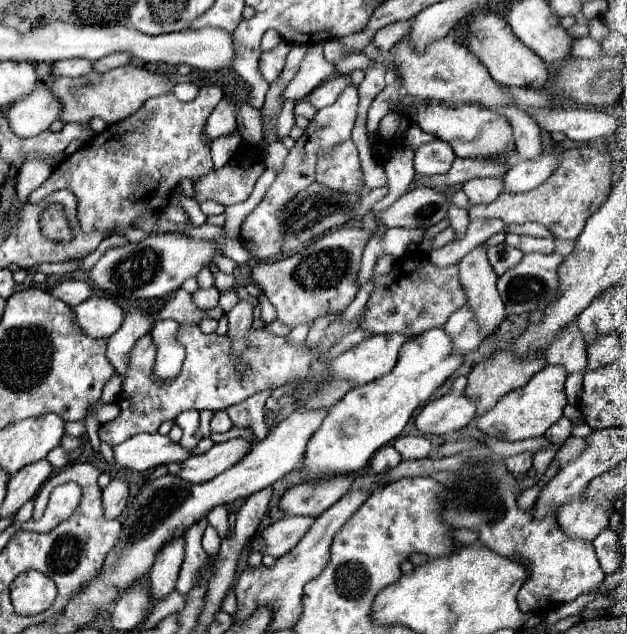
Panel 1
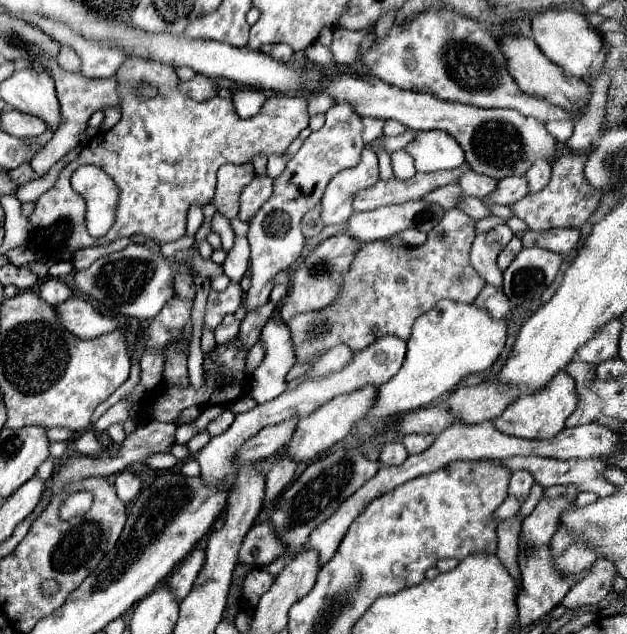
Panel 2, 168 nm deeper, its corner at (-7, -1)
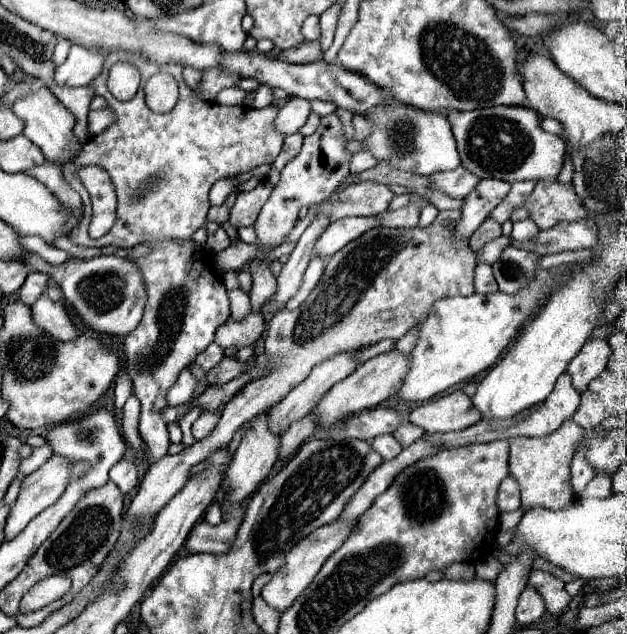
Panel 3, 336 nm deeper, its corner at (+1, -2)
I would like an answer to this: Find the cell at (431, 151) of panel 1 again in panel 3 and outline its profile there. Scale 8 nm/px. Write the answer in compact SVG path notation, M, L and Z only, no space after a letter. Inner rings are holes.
M379 104L367 114L367 120L373 122L371 134L363 140L363 148L371 152L379 162L389 162L395 170L411 172L411 174L433 174L441 170L453 170L461 164L455 136L451 132L451 124L441 112L417 110L409 104Z

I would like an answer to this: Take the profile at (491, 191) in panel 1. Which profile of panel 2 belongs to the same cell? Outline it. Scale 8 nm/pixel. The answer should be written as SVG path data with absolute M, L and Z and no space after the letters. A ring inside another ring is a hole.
M467 169L463 173L463 177L459 179L459 185L461 185L465 195L477 197L477 199L485 199L487 195L491 195L491 191L495 191L497 181L495 179L487 179L487 175L479 175L479 173Z

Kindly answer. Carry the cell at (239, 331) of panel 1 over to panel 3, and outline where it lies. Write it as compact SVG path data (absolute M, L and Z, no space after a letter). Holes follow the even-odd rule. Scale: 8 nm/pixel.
M329 114L329 116L321 118L317 132L311 136L305 136L301 154L283 168L279 184L273 188L271 198L265 202L257 222L253 224L257 230L257 236L259 236L259 244L257 244L259 248L271 250L271 248L283 244L285 236L293 230L293 226L297 222L299 208L323 202L349 176L351 152L345 150L345 142L347 140L343 136L341 120L337 118L337 114Z

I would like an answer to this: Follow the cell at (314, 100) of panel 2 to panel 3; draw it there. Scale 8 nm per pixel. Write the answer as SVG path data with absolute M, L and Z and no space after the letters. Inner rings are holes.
M291 98L285 106L281 106L277 118L275 118L275 130L283 136L299 132L299 128L307 122L307 116L311 112L311 104L303 98Z

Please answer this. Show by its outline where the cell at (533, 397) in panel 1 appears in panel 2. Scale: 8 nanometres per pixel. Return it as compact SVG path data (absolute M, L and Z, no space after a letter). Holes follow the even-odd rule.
M559 371L545 389L517 397L503 411L503 415L493 421L493 425L505 435L515 435L515 437L523 437L523 439L547 439L565 427L565 419L575 411L575 407L577 407L575 381L565 371Z

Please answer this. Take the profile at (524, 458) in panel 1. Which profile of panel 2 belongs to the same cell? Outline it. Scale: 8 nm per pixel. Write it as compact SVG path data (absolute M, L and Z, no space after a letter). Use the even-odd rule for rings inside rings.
M513 471L511 481L509 481L509 495L527 497L533 481L535 479L533 479L533 475L529 471Z

